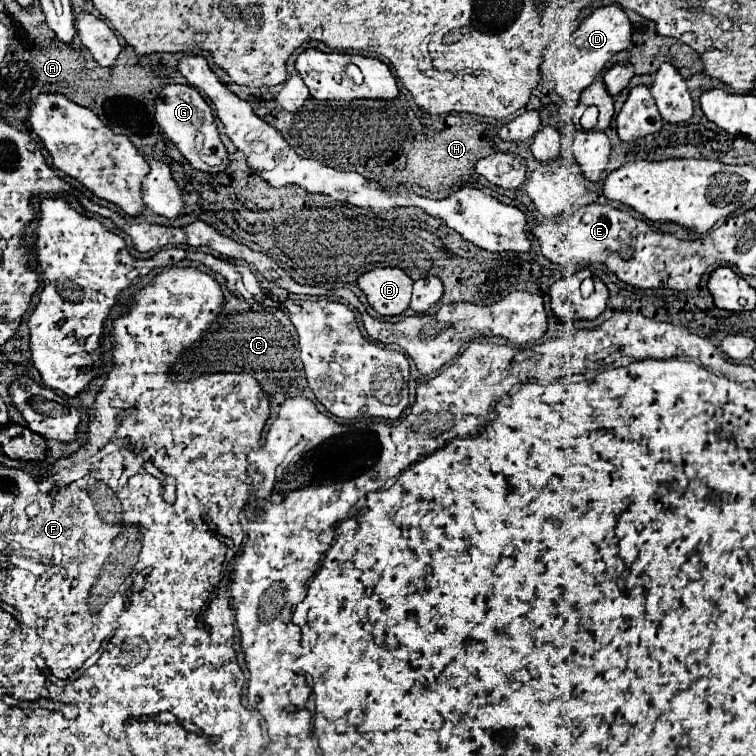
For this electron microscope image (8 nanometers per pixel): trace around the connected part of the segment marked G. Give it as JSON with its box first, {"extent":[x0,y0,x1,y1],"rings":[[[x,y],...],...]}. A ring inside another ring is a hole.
{"extent":[156,84,226,174],"rings":[[[166,84],[162,86],[160,94],[158,94],[160,102],[156,102],[156,122],[160,124],[160,128],[166,132],[166,136],[178,146],[178,150],[184,154],[184,158],[202,172],[210,172],[216,174],[220,172],[220,166],[210,166],[206,160],[202,160],[202,156],[196,152],[196,136],[202,134],[204,136],[204,144],[202,144],[202,154],[204,156],[216,156],[218,162],[226,164],[226,148],[218,136],[216,130],[216,122],[214,122],[214,114],[212,108],[208,106],[208,102],[198,94],[198,90],[194,90],[192,86],[186,84]]]}

